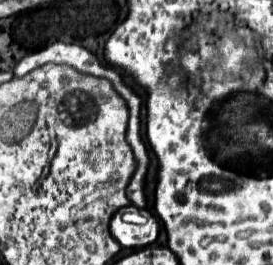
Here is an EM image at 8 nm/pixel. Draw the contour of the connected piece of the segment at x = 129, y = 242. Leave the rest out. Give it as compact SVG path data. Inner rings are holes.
M133 205L121 208L111 219L109 231L121 247L141 249L151 245L159 235L161 223L150 211Z

